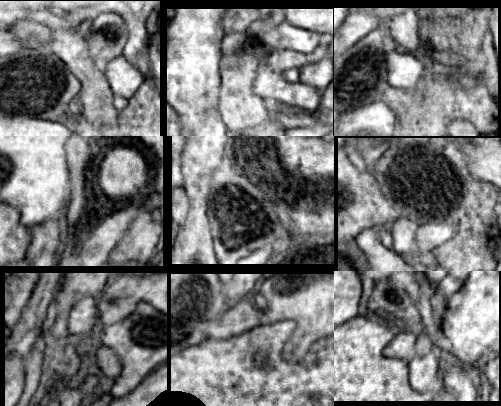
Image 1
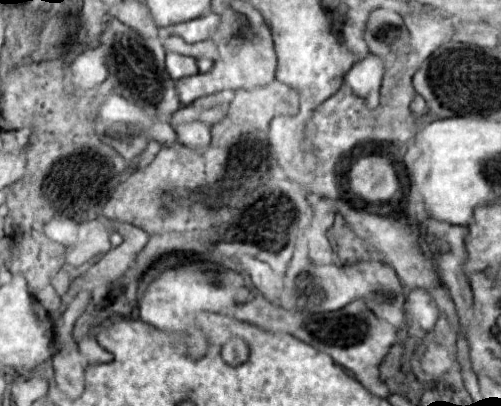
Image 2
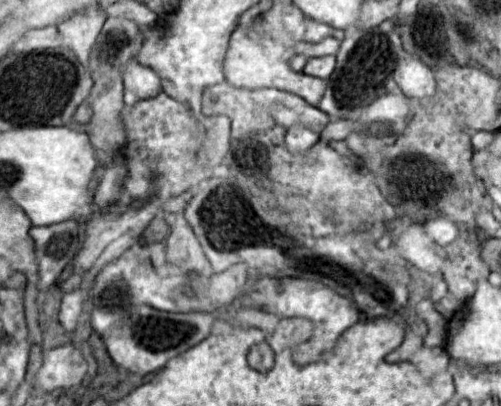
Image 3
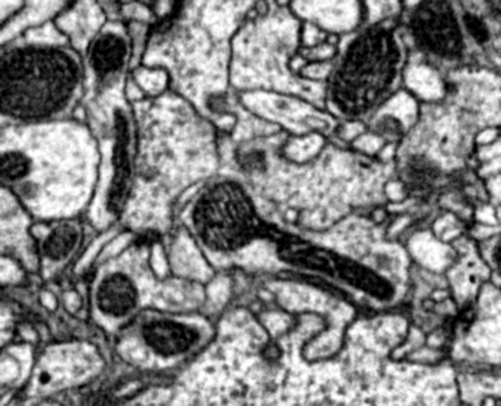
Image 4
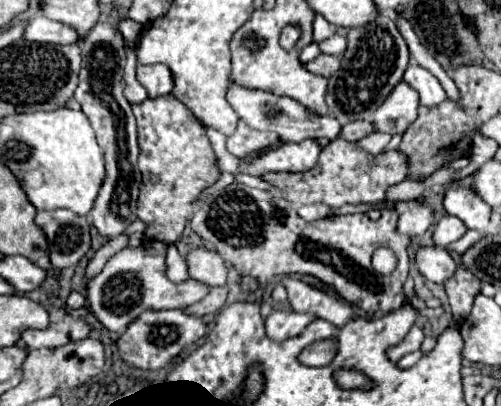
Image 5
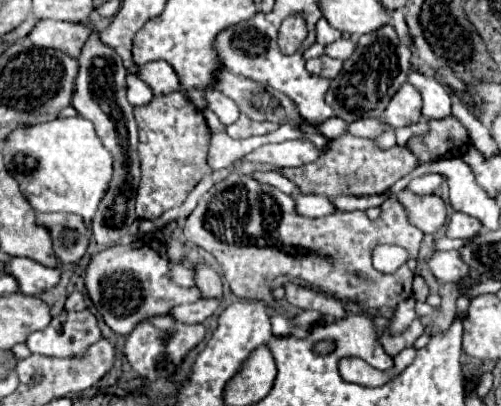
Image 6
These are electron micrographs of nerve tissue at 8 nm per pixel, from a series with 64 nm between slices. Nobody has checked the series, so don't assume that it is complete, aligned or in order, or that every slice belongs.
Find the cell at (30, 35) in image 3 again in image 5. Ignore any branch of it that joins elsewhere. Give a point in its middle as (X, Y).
(41, 29)

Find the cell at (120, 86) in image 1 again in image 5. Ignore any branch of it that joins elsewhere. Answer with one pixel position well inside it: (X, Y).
(158, 81)

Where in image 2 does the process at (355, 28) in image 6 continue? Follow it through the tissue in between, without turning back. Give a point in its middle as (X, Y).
(176, 0)

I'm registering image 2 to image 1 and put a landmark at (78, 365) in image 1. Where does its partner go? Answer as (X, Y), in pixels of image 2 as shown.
(423, 364)

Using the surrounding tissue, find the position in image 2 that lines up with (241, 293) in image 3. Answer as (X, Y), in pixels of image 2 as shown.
(255, 289)

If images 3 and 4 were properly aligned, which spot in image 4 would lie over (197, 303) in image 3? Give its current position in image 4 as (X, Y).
(200, 305)

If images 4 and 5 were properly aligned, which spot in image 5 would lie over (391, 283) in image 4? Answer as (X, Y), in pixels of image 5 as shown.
(390, 287)

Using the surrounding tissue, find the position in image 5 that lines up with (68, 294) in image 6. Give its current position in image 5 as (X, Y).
(69, 293)

